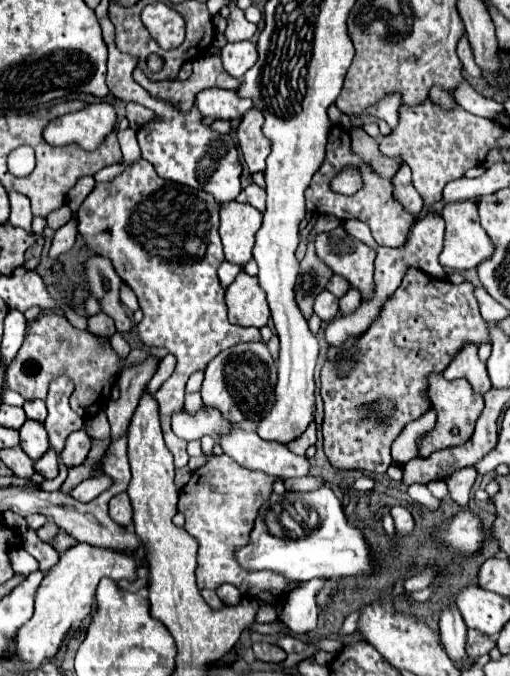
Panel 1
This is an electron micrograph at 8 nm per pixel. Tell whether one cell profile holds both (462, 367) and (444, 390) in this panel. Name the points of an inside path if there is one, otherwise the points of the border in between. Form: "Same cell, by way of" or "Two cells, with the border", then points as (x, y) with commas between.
Two cells, with the border (442, 374), (445, 380), (467, 380), (467, 382), (471, 384), (471, 388), (477, 394), (480, 394), (483, 397)

